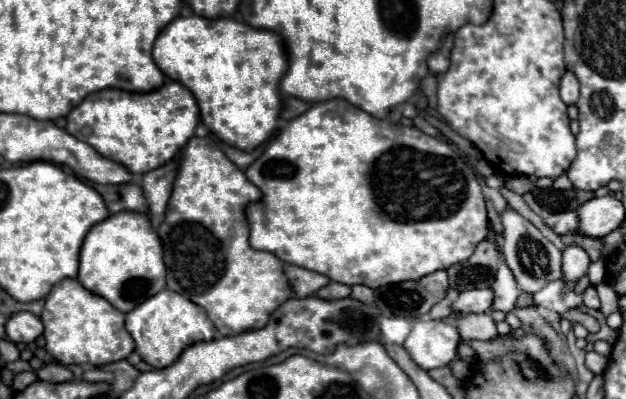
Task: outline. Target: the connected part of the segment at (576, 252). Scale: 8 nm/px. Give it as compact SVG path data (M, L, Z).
M578 244L568 246L564 250L564 260L562 260L564 280L580 280L588 272L588 264L590 264L590 258L582 246Z

